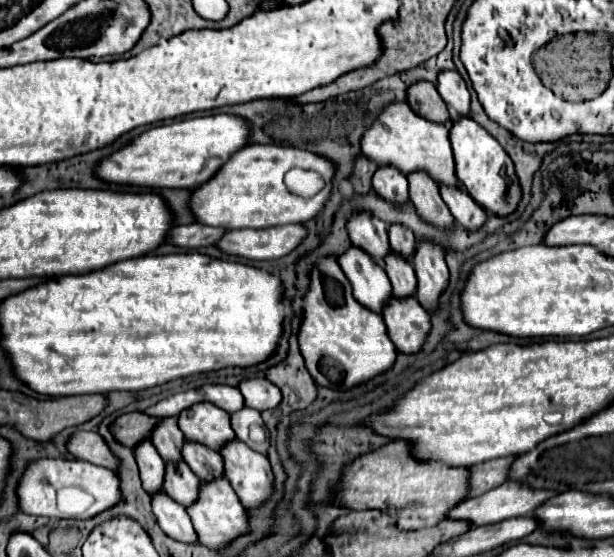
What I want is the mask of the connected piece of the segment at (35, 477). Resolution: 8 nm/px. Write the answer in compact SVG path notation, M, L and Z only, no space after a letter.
M36 459L24 469L24 475L18 481L18 487L16 487L18 507L22 513L28 513L28 515L62 517L60 511L56 509L56 491L62 487L70 487L70 485L80 487L94 497L94 503L82 515L78 515L82 519L90 519L96 513L120 501L120 485L116 485L116 477L112 477L110 469L92 465L88 461L78 461L78 459Z

